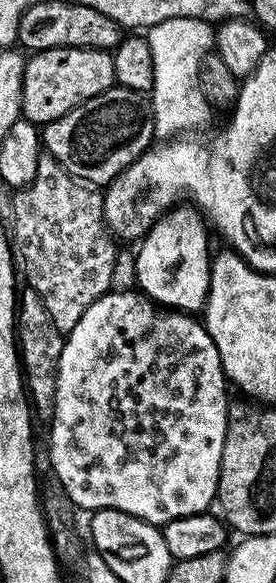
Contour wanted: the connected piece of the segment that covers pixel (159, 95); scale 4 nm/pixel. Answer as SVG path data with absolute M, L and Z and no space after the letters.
M169 18L148 28L145 35L149 50L153 50L153 86L149 99L155 119L155 135L159 138L179 138L194 133L191 132L194 128L201 127L213 116L213 109L207 104L198 84L198 67L201 58L212 51L215 28L199 19Z

